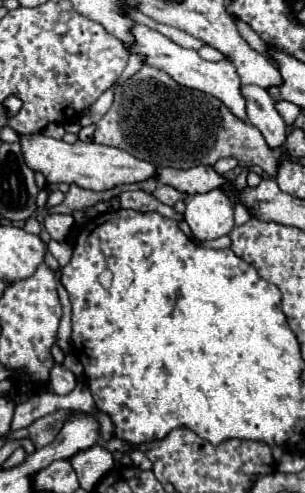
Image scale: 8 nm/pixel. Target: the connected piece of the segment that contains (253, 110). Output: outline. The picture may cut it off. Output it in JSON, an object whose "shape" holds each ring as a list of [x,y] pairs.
{"shape":[[[242,86],[242,94],[246,96],[250,124],[262,132],[270,148],[282,148],[286,142],[286,124],[276,110],[276,102],[260,86]]]}

